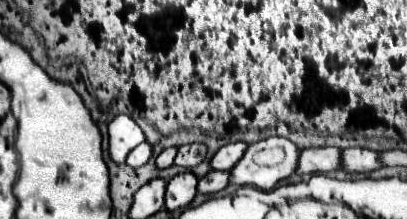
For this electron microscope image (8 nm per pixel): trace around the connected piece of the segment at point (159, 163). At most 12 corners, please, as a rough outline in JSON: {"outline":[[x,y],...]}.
{"outline":[[166,148],[156,158],[156,168],[174,164],[176,148]]}

